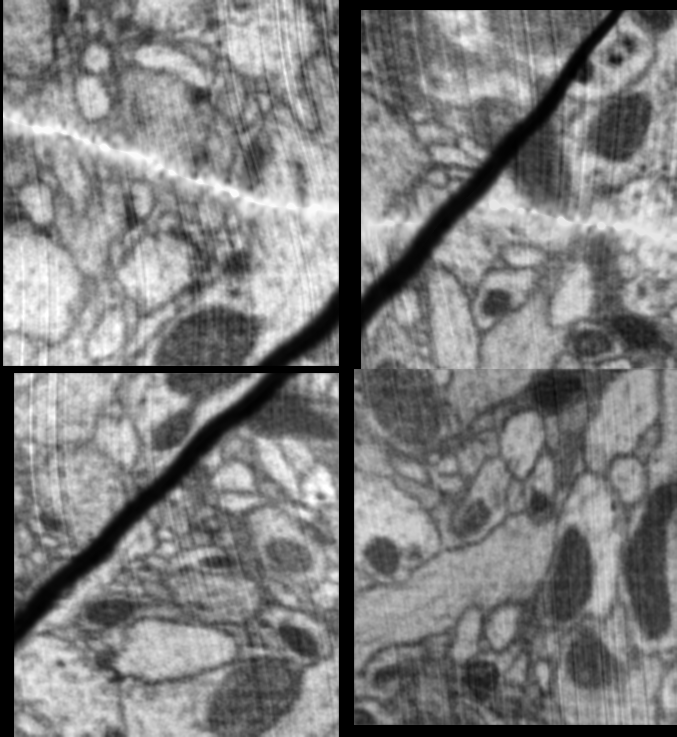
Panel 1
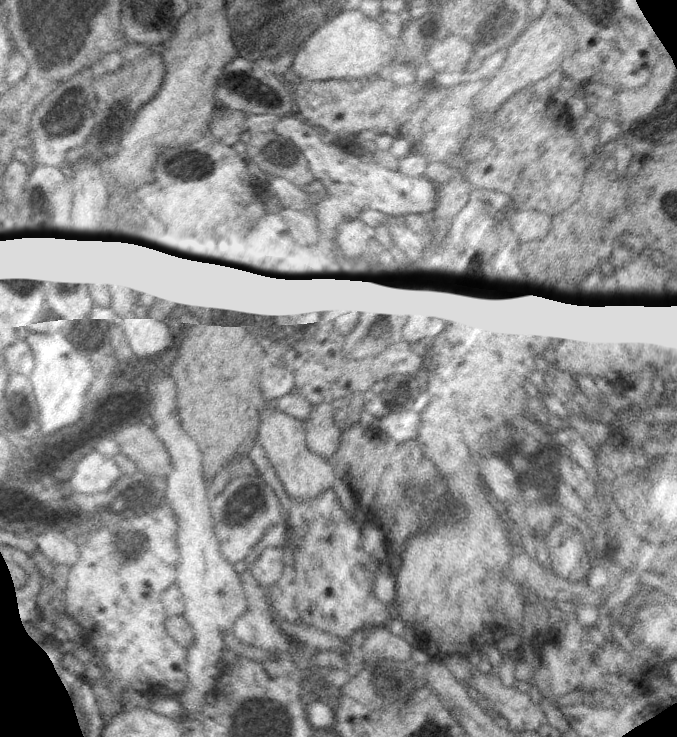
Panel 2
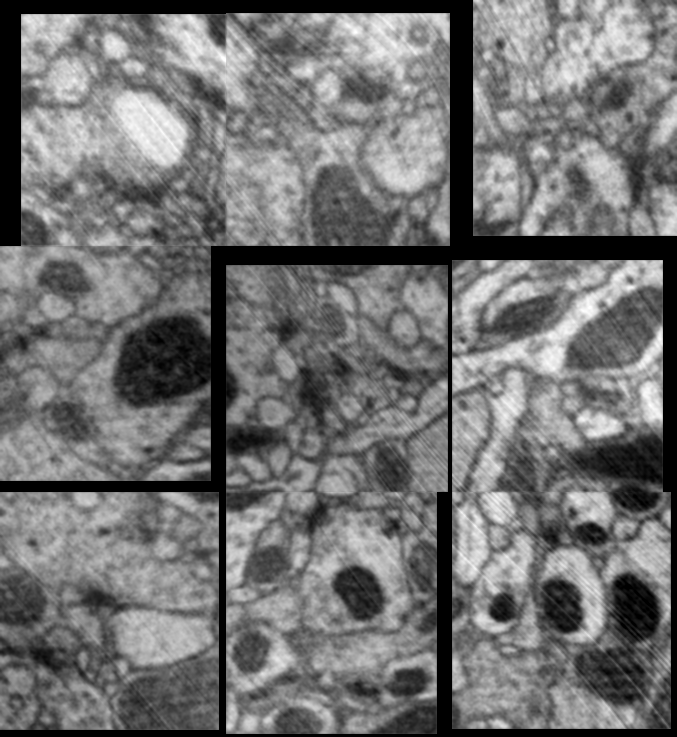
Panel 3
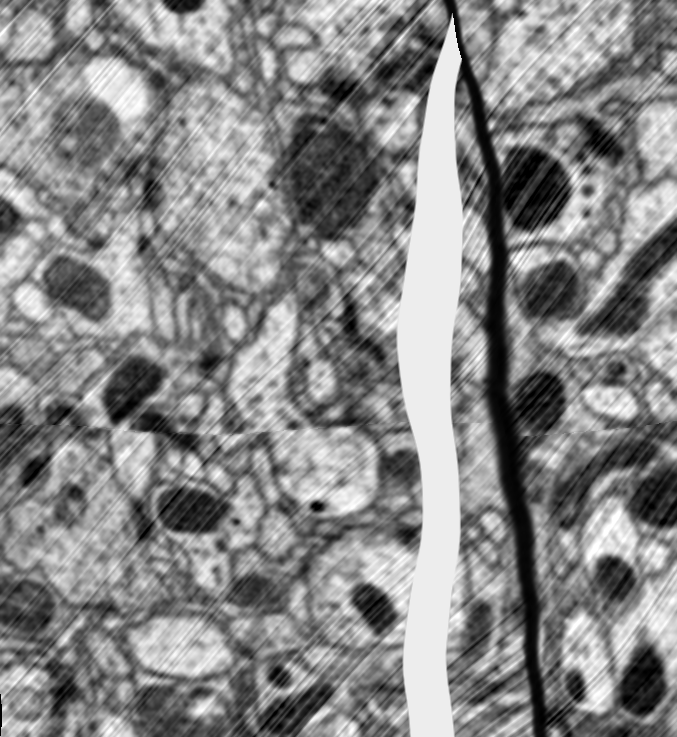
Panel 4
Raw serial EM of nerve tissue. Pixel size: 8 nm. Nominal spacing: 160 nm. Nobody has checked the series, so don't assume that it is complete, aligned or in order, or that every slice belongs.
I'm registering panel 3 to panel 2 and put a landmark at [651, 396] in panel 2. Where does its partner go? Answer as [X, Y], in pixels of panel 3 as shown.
[130, 211]

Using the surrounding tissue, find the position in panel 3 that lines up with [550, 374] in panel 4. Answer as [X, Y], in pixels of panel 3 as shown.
[551, 399]

